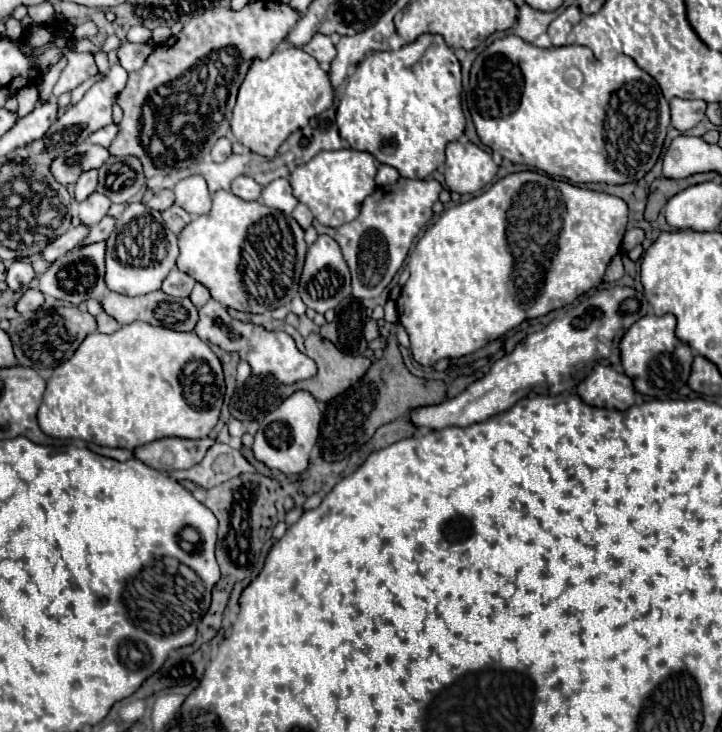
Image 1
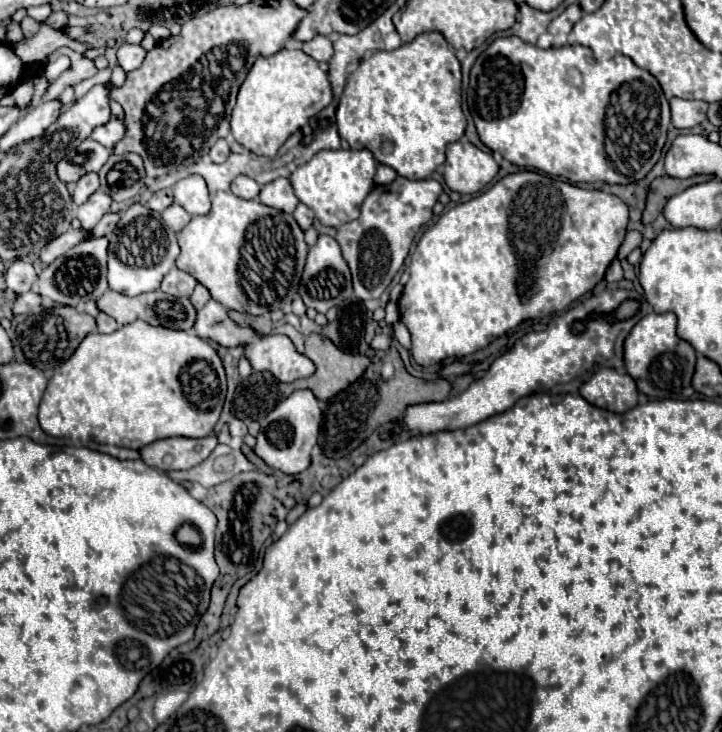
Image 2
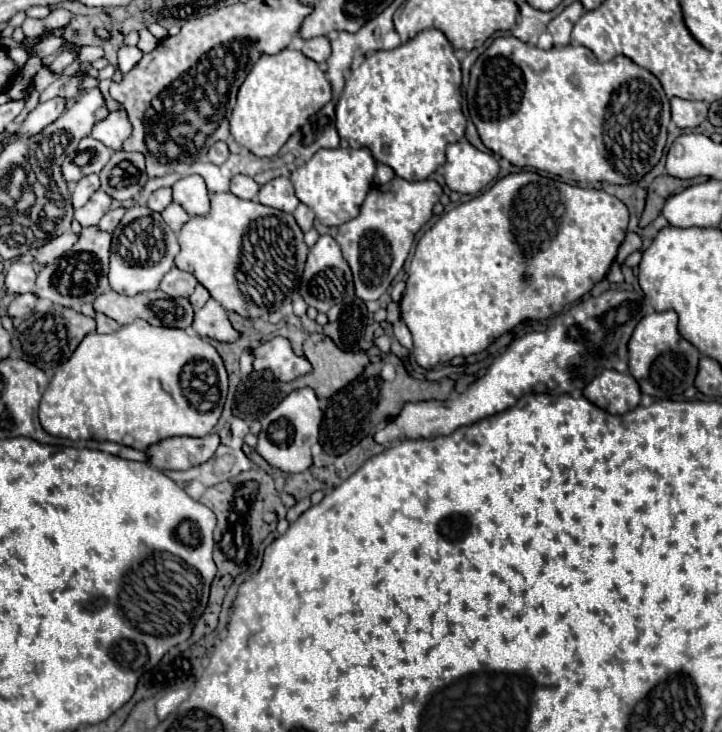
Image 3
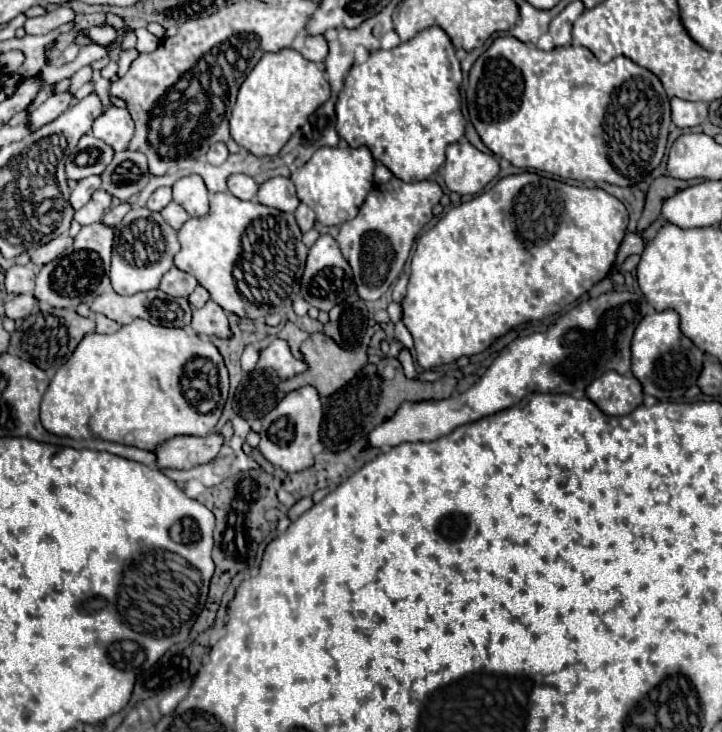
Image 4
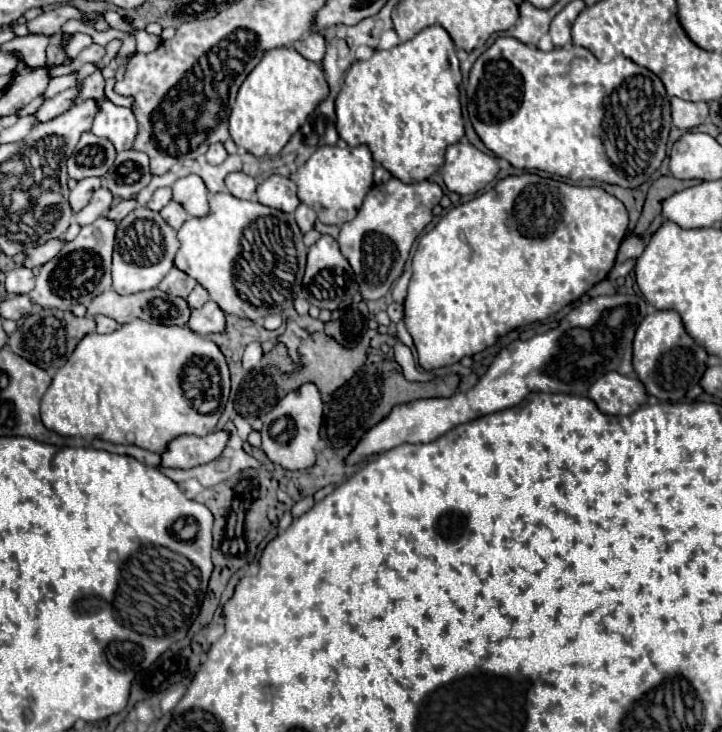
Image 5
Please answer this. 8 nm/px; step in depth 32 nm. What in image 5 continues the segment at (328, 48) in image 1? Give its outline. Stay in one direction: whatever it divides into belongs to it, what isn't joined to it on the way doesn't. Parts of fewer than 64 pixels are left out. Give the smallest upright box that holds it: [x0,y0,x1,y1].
[296,32,326,64]

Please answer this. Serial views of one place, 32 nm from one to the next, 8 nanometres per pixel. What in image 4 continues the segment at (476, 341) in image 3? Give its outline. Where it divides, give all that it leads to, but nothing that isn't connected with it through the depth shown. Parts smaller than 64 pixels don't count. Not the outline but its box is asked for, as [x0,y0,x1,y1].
[402,172,628,370]

